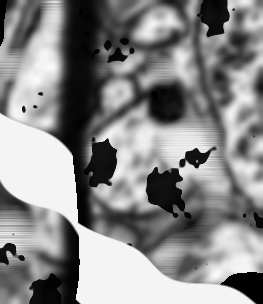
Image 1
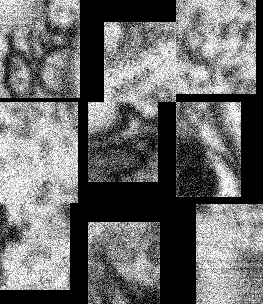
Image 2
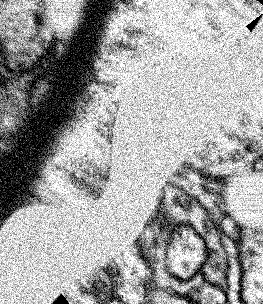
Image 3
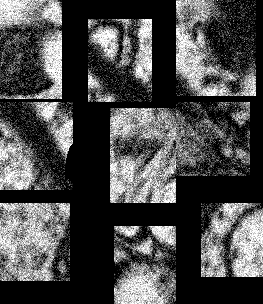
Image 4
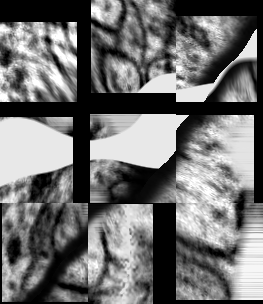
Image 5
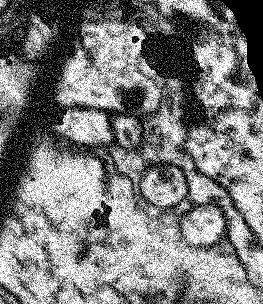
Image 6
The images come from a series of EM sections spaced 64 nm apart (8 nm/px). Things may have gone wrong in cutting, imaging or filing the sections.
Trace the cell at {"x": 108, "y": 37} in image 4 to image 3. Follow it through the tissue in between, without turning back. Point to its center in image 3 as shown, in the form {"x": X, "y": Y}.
{"x": 185, "y": 252}

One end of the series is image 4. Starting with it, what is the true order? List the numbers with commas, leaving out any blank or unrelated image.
4, 2, 6, 5, 1, 3

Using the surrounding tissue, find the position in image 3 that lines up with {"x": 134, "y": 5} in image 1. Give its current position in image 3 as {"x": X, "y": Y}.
{"x": 174, "y": 198}

